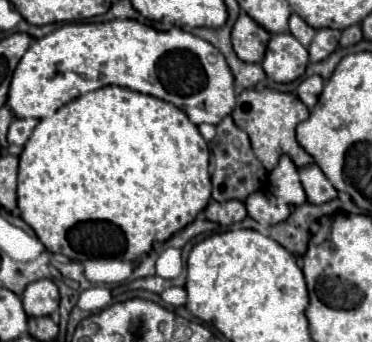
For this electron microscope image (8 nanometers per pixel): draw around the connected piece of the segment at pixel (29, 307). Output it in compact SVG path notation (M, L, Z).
M50 279L34 281L26 287L26 291L22 295L22 303L24 303L24 311L30 317L52 315L58 309L58 303L60 303L58 287Z

